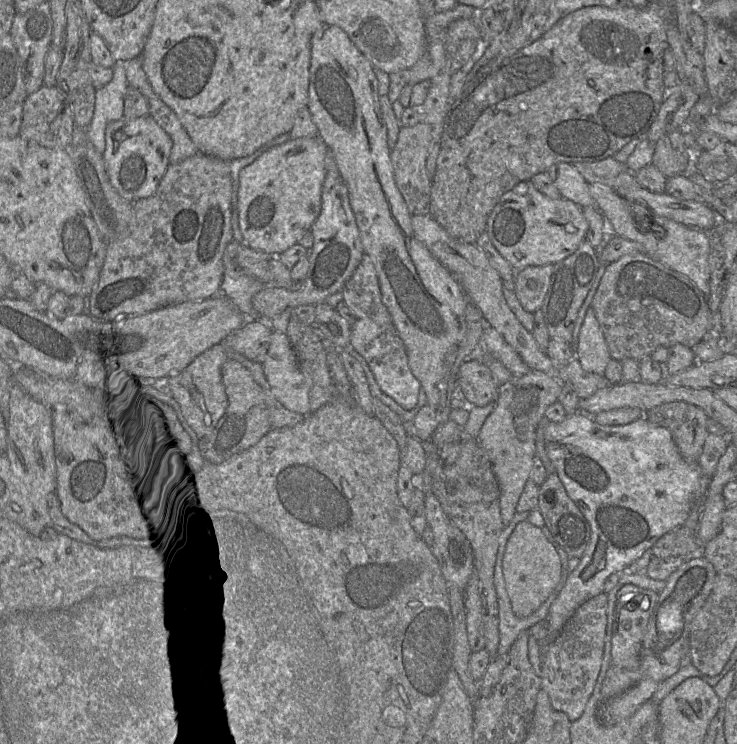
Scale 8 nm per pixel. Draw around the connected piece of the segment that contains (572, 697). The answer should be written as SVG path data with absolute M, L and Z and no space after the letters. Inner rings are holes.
M601 593L581 604L565 623L556 639L542 653L541 688L544 689L555 710L567 715L569 720L577 720L593 692L601 669L607 625L608 594Z

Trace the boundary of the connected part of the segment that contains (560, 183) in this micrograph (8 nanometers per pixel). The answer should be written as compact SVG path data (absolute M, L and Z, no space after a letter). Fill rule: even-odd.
M557 163L551 166L549 173L561 197L570 200L581 207L591 207L598 210L595 200L589 192L589 183L580 174L574 164Z

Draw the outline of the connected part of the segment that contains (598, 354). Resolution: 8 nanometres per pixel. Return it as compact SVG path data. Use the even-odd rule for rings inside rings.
M592 306L588 308L579 332L575 358L585 371L596 374L604 374L611 359L608 345Z

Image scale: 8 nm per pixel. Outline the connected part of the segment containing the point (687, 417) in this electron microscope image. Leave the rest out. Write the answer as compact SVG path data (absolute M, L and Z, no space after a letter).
M684 401L664 403L650 409L645 418L668 429L684 459L697 463L707 436L709 419L705 411Z

